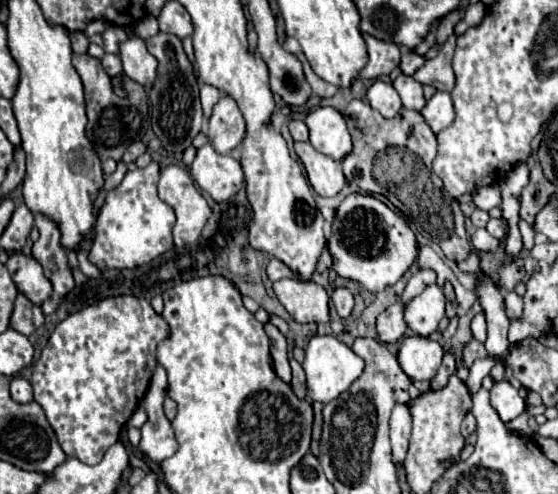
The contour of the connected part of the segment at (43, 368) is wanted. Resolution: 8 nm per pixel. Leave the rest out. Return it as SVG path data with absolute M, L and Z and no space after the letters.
M117 295L105 297L99 303L87 305L71 313L51 333L39 361L33 367L31 385L35 401L43 407L49 425L55 429L57 441L67 459L79 459L87 465L97 465L105 451L117 443L121 427L129 421L133 411L145 397L149 381L157 367L157 347L169 337L167 321L153 311L151 303L143 297Z

